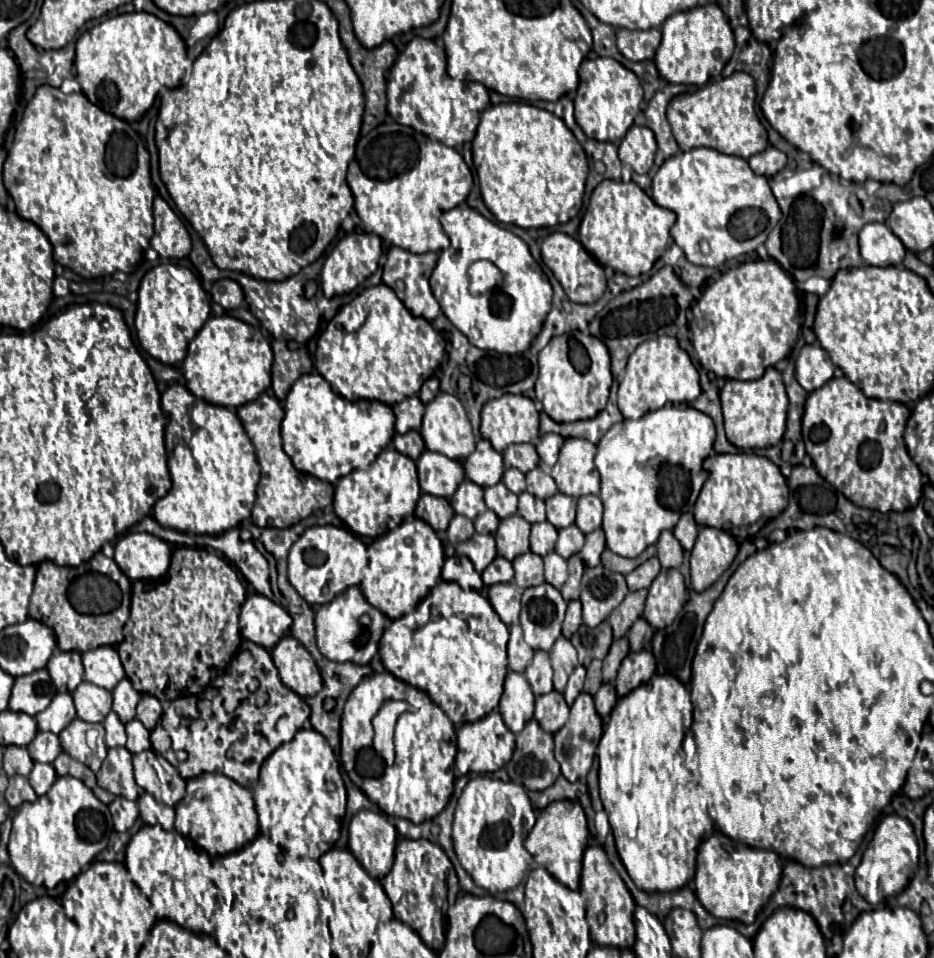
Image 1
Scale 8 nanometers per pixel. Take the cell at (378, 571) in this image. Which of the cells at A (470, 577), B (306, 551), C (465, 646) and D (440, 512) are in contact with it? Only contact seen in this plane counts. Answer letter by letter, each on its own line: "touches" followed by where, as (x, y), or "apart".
A: touches (442, 568)
B: touches (364, 566)
C: touches (416, 604)
D: touches (428, 524)

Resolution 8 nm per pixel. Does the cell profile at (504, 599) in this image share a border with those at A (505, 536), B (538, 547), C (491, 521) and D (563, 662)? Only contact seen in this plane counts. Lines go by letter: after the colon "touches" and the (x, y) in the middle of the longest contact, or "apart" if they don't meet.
A: apart
B: apart
C: apart
D: apart

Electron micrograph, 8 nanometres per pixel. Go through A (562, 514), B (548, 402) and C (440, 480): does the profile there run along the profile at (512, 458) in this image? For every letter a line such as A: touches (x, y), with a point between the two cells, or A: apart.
A: apart
B: apart
C: apart

